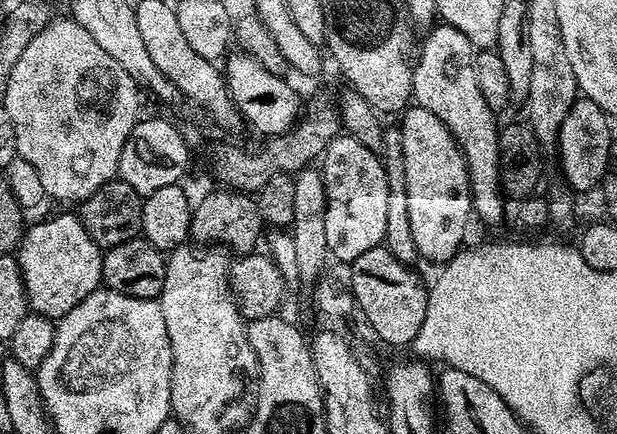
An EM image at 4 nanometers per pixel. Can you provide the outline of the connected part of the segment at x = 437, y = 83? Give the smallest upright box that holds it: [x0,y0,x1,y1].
[412,23,506,225]

